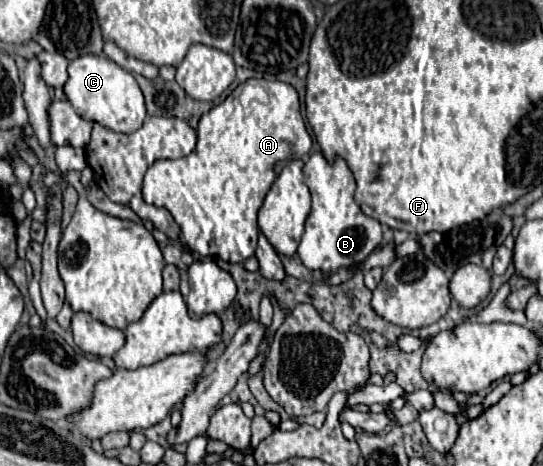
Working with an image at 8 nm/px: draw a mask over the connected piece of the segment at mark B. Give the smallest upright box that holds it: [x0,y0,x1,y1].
[298,153,380,273]

